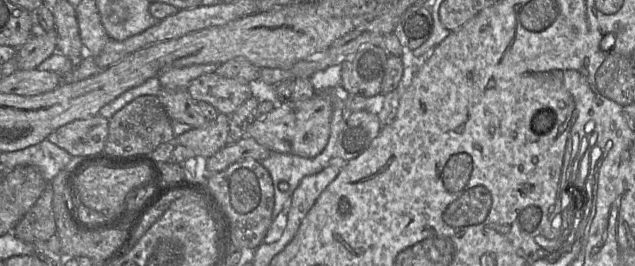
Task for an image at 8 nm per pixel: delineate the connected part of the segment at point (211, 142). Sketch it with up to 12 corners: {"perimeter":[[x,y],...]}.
{"perimeter":[[219,113],[204,128],[175,138],[209,158],[228,145],[230,117]]}

